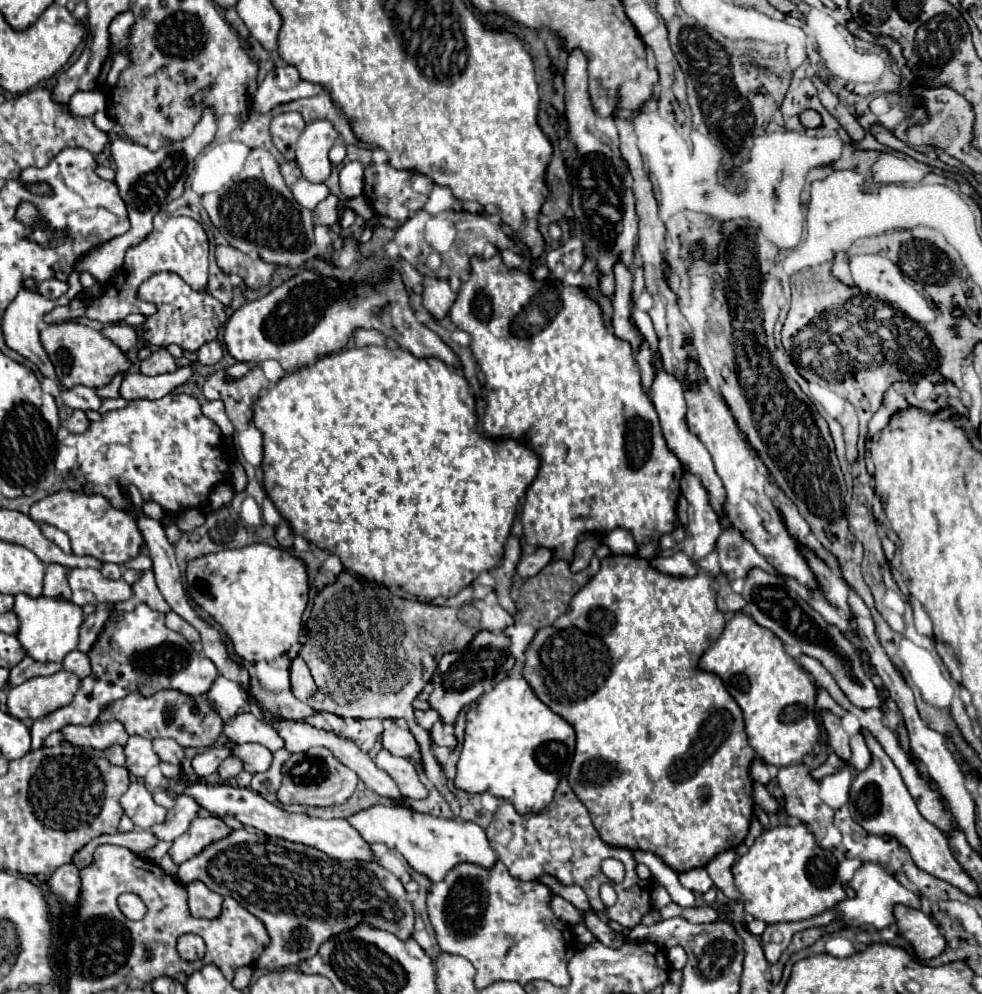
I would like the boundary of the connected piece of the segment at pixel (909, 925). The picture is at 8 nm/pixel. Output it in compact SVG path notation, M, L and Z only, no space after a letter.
M905 905L895 907L895 919L899 933L911 941L919 959L933 959L941 955L947 947L947 941L939 929L939 925L919 909L911 909Z

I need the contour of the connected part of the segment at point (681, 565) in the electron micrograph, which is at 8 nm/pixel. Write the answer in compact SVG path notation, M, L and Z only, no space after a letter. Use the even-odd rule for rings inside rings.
M682 551L670 557L657 557L651 561L655 569L667 575L683 575L683 577L693 577L699 573L699 567Z

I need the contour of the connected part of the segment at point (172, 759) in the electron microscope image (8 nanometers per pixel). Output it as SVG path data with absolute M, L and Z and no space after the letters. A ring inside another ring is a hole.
M155 739L153 749L159 755L159 759L167 761L167 763L179 765L179 763L183 763L187 759L185 749L179 743L175 743L175 739Z

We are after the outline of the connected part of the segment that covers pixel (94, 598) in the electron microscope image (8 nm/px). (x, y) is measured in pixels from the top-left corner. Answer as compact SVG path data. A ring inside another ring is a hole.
M71 569L69 571L69 587L73 591L75 605L87 603L119 603L133 597L133 589L123 579L113 581L101 575L99 569Z

